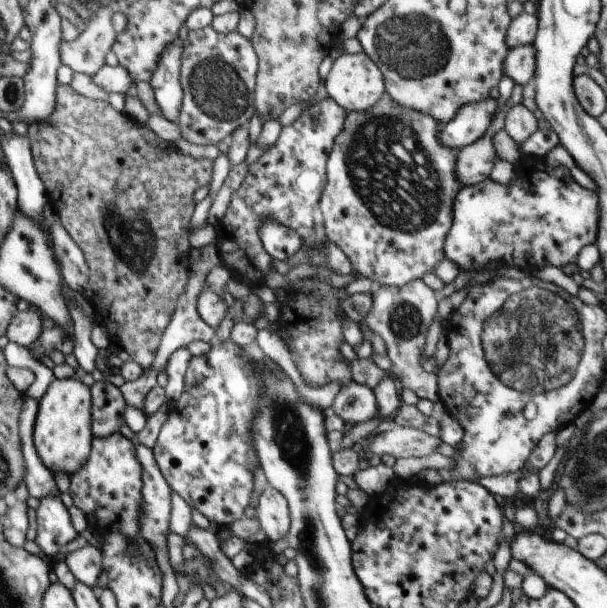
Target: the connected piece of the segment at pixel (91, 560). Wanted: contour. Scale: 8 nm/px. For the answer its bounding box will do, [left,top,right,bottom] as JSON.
[63,544,103,592]

